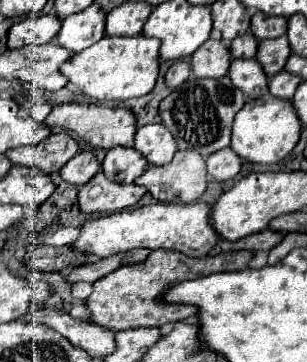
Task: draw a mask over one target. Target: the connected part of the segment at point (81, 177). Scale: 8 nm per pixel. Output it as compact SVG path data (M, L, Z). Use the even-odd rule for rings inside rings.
M81 151L71 161L65 163L65 167L61 169L61 177L71 185L81 187L99 173L99 167L101 163L97 161L97 155L93 151Z

